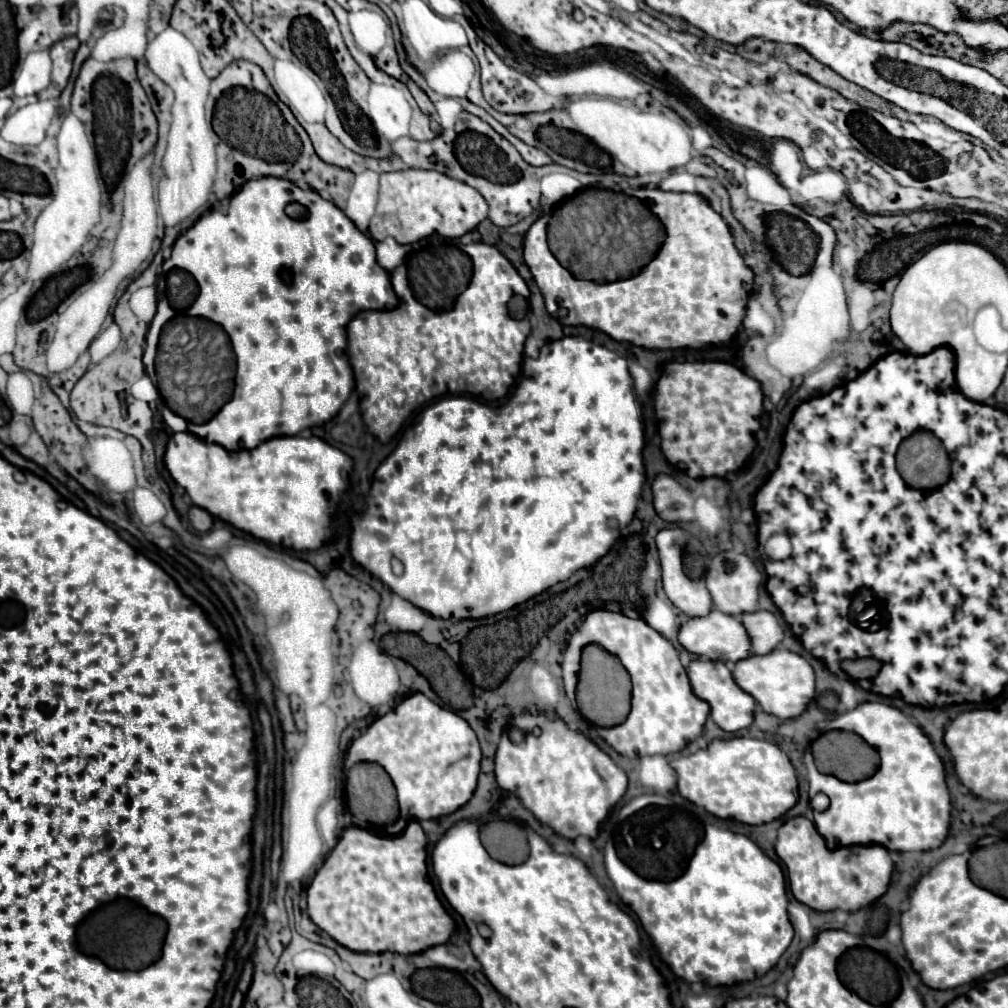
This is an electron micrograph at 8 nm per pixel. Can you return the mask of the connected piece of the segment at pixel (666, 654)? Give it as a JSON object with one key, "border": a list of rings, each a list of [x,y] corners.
{"border":[[[608,609],[590,611],[580,627],[570,633],[568,645],[564,649],[562,679],[568,699],[574,699],[576,671],[580,667],[580,651],[586,643],[598,643],[608,653],[616,655],[632,677],[632,709],[624,723],[614,727],[598,727],[598,735],[612,745],[614,751],[630,759],[644,755],[670,755],[684,749],[690,741],[702,735],[704,721],[708,717],[710,705],[692,693],[686,669],[678,659],[678,651],[668,639],[654,631],[642,617],[630,619],[624,613],[614,613]]]}

